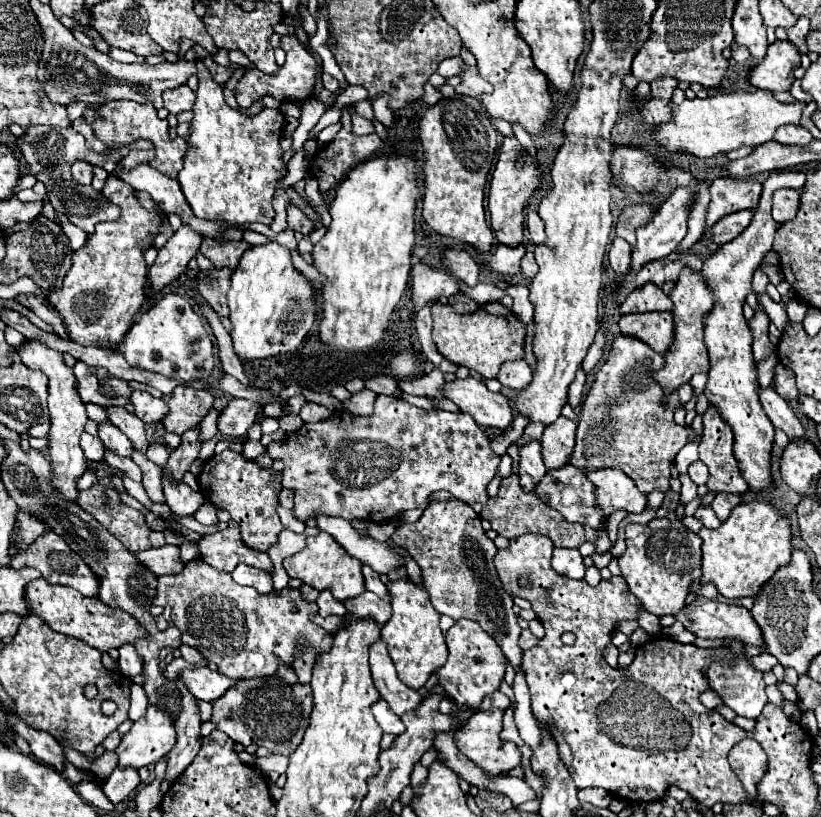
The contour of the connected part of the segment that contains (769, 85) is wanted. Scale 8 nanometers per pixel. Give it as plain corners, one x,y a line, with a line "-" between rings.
773,42
765,58
749,72
747,80
751,86
769,92
789,92
793,84
793,72
801,66
799,50
789,42

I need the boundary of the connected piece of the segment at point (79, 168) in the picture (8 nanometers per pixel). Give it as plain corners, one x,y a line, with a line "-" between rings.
77,160
73,164
73,180
77,184
83,184
83,186
89,186
91,180
93,180
93,166
89,162
83,162
83,160

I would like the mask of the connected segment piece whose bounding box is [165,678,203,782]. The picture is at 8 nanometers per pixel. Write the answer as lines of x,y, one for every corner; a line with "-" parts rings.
177,678
177,688
181,694
181,710
177,716
177,746
165,756
167,762
167,780
173,782
177,776
193,762
201,748
201,718
199,718
199,706
195,696
187,690
185,682

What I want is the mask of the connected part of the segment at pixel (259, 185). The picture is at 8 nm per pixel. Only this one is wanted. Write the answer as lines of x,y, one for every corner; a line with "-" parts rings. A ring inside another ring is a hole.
197,60
197,68
199,90
193,106
193,132
187,138
195,148
189,150
185,166
179,172
183,194
197,218
219,220
231,226
247,222
269,226
275,216
271,206
275,184
287,174
287,164
283,162
283,150
279,146
285,116
269,108
255,116
245,116
229,108
223,100
221,86
213,82
209,70
201,66
201,60

